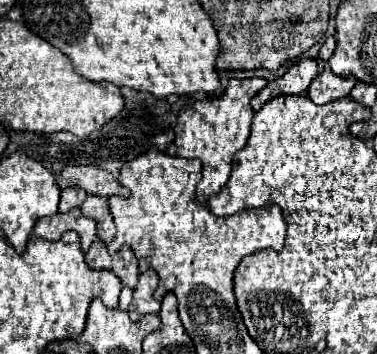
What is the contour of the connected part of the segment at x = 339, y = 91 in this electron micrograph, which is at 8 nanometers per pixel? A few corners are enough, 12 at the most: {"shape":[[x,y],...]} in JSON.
{"shape":[[326,66],[310,84],[316,104],[346,98],[356,80],[340,78]]}

